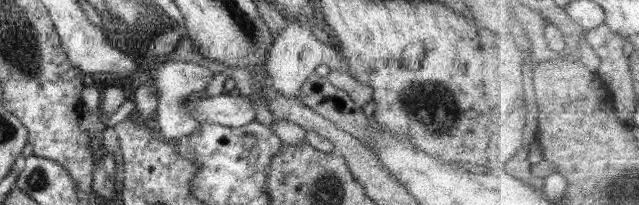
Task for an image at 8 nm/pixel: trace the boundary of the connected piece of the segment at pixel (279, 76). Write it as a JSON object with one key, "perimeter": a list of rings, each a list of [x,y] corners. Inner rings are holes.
{"perimeter":[[[287,18],[288,24],[284,32],[276,37],[273,45],[266,55],[265,70],[270,78],[270,86],[285,97],[294,97],[300,91],[305,80],[316,73],[320,65],[326,65],[330,70],[339,70],[340,72],[352,74],[349,65],[344,62],[342,52],[338,47],[333,47],[317,38],[312,34],[312,30],[307,26]]]}

